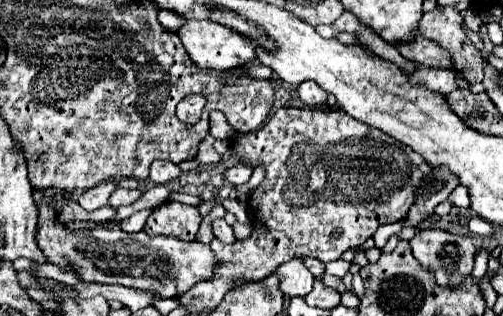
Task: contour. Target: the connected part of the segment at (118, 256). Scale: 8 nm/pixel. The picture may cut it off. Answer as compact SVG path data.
M41 203L39 205L39 235L37 235L37 243L43 249L47 261L55 263L55 265L73 265L77 269L77 273L81 275L83 281L91 281L91 283L119 283L119 285L127 285L127 287L139 287L139 289L151 289L157 291L159 297L175 297L175 295L183 295L185 291L189 291L189 287L193 287L197 281L209 279L213 275L213 267L215 267L215 257L209 249L209 245L201 243L201 241L181 241L177 237L149 237L145 231L139 233L127 233L123 231L119 225L113 223L105 223L93 231L67 231L65 225L55 223L55 207L49 203Z

